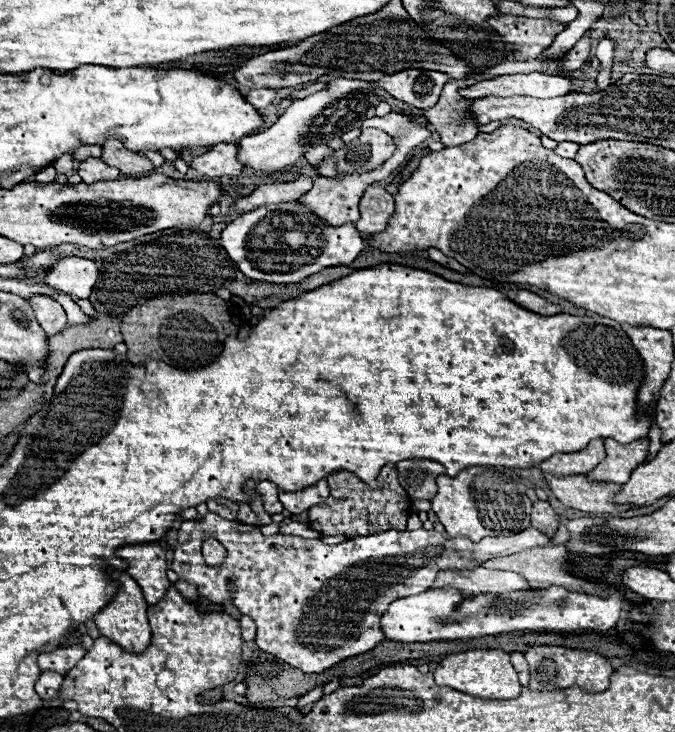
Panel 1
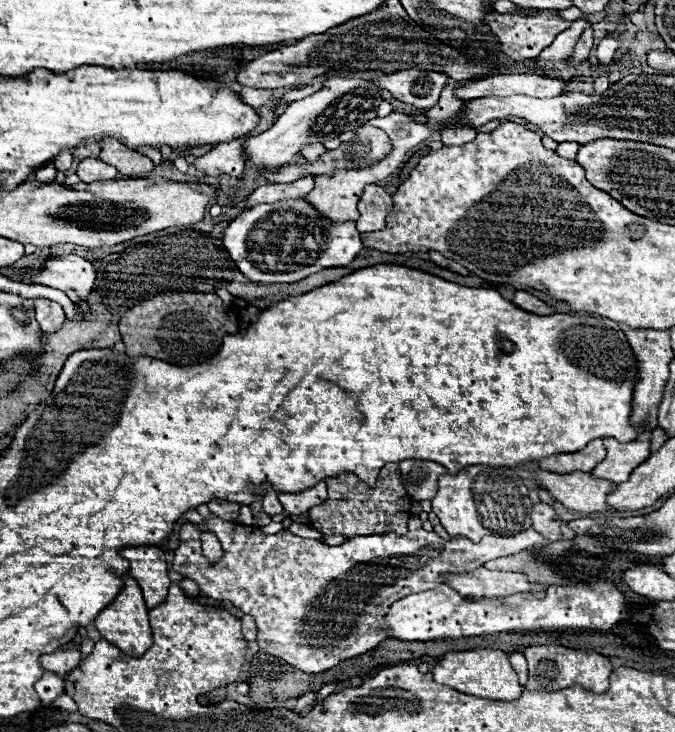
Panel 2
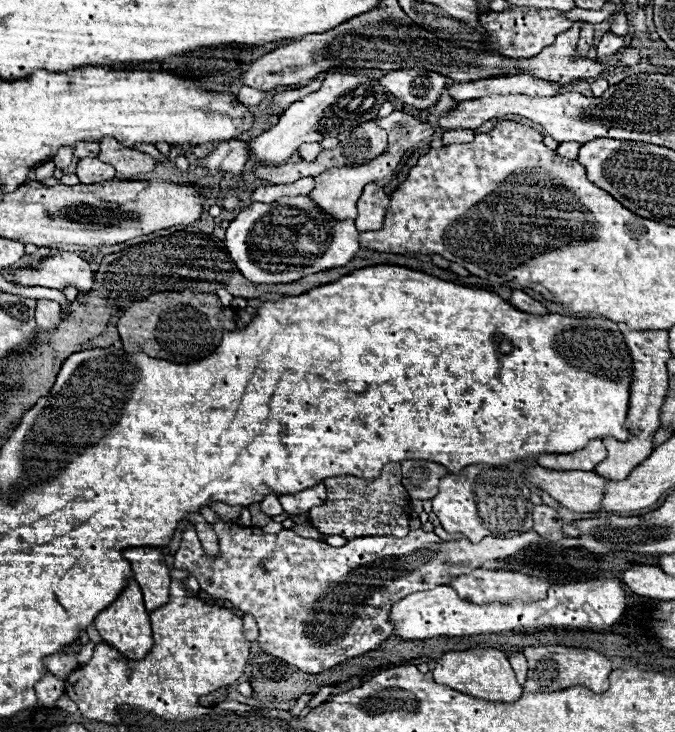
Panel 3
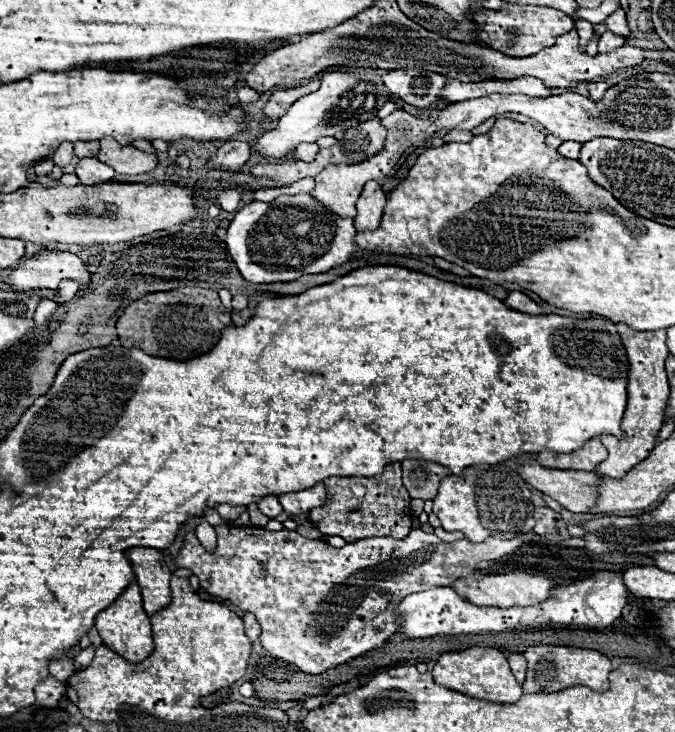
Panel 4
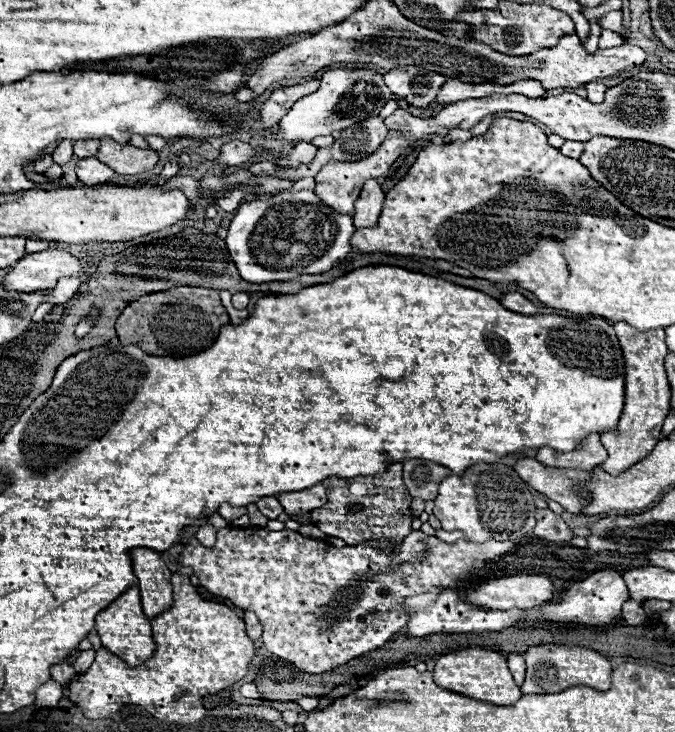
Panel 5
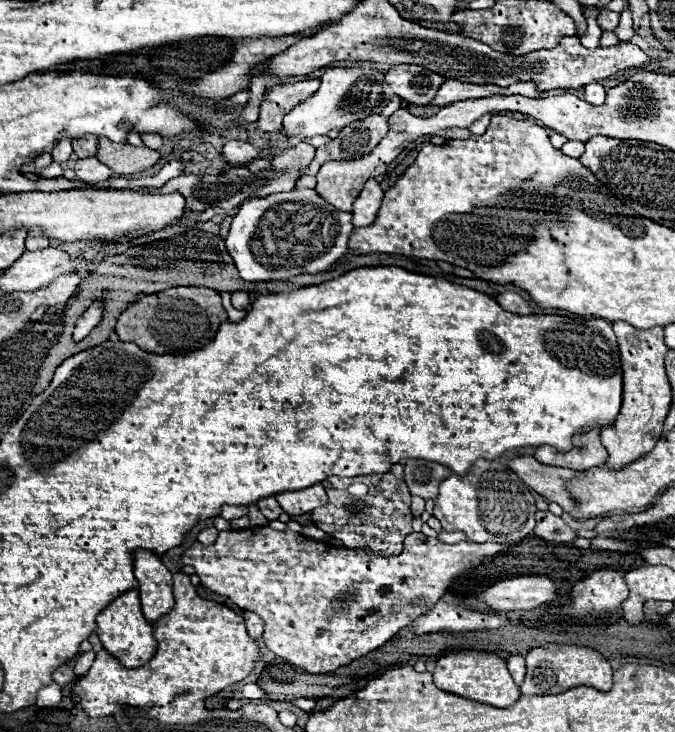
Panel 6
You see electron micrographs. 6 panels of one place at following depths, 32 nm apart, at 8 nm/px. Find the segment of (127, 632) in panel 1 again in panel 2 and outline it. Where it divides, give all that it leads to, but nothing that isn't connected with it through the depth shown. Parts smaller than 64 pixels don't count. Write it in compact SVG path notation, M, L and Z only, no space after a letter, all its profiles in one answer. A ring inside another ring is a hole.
M130 576L124 578L124 588L120 590L116 602L108 604L98 614L94 624L96 624L96 628L98 628L98 632L102 634L104 640L108 640L110 644L118 646L124 654L128 654L132 658L140 658L152 646L152 630L150 630L150 624L148 624L148 608L144 604L140 586Z

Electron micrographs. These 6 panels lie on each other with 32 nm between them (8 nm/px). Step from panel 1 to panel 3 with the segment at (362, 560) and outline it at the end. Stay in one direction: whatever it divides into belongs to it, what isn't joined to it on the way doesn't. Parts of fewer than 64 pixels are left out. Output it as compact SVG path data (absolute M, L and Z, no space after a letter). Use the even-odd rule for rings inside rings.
M216 522L212 528L218 534L220 544L220 558L212 558L204 554L202 544L198 542L196 530L184 530L180 550L174 558L176 570L188 570L200 582L200 588L208 592L212 598L230 600L242 612L248 612L256 618L260 626L258 644L260 648L276 656L306 674L320 674L330 670L348 658L362 656L374 648L378 648L388 636L394 634L394 626L390 624L390 610L394 602L400 602L404 596L430 590L434 586L448 584L452 578L462 574L470 574L486 560L498 560L518 554L522 548L540 542L542 538L530 530L518 534L514 538L486 538L478 544L470 540L454 540L444 542L434 532L424 530L410 530L404 538L394 536L366 536L346 542L340 548L328 546L326 542L302 538L292 530L280 530L276 534L266 534L262 528L256 526L238 526L234 522Z

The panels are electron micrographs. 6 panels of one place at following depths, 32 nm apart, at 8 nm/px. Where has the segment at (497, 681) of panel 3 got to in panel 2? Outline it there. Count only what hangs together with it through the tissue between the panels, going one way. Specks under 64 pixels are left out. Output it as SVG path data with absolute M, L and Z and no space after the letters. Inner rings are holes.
M476 648L476 650L468 650L468 652L448 652L434 668L434 680L438 684L446 684L446 686L450 686L458 692L470 694L470 696L478 696L478 698L486 698L486 700L502 700L502 702L518 700L524 690L518 684L518 678L510 666L508 654L502 650L492 650L492 648L486 648L486 650Z

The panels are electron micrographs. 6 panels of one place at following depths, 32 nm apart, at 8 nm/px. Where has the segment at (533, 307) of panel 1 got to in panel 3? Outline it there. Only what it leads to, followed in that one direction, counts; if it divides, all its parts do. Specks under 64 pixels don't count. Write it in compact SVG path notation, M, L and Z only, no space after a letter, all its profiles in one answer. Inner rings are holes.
M514 290L508 302L510 302L512 306L516 306L518 310L522 310L522 312L530 312L530 314L538 314L538 316L540 316L540 314L548 314L546 308L544 308L540 302L536 302L534 298L530 298L528 294L524 294L524 292L520 292L520 290Z

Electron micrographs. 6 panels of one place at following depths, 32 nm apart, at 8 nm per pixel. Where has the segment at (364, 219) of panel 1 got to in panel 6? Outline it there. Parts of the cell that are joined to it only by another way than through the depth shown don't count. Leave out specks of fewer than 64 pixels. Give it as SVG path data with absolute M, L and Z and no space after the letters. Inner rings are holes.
M370 178L370 180L364 184L360 196L354 200L354 208L352 208L354 218L352 218L352 224L354 224L356 228L360 228L360 226L370 226L370 224L374 222L378 210L380 210L382 198L384 198L384 192L382 192L380 184L378 184L374 178Z

